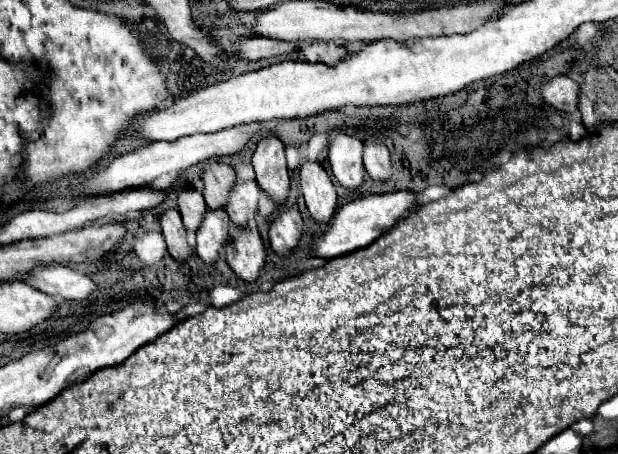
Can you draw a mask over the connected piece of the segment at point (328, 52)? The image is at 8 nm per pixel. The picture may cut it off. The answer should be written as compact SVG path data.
M302 42L300 52L308 62L322 62L322 64L336 64L348 56L348 50L336 46L334 42Z

